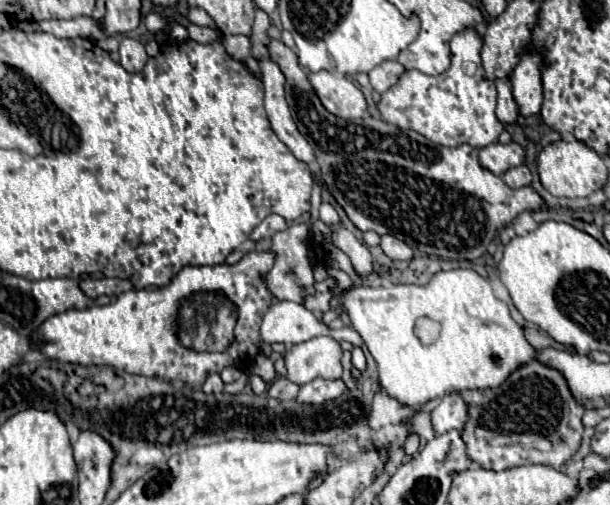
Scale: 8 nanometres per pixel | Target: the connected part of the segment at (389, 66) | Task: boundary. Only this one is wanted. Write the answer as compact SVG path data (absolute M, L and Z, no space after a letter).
M388 60L388 62L382 62L376 68L372 68L368 72L368 78L370 78L372 88L382 94L382 92L386 92L386 88L390 88L398 82L398 76L402 76L402 72L404 72L404 68L400 62Z

